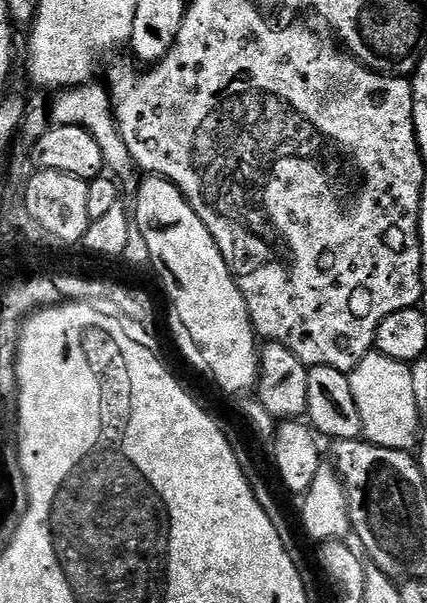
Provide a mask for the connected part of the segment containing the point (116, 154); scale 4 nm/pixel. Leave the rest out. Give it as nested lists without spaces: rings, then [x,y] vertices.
[[[88,84],[78,88],[67,88],[54,95],[55,103],[51,106],[51,122],[56,126],[76,126],[85,128],[99,144],[103,152],[104,167],[113,175],[116,182],[128,195],[135,195],[139,191],[141,181],[140,171],[137,169],[133,156],[129,152],[129,144],[119,135],[119,125],[115,119],[115,112],[111,109],[111,96],[106,85]]]

